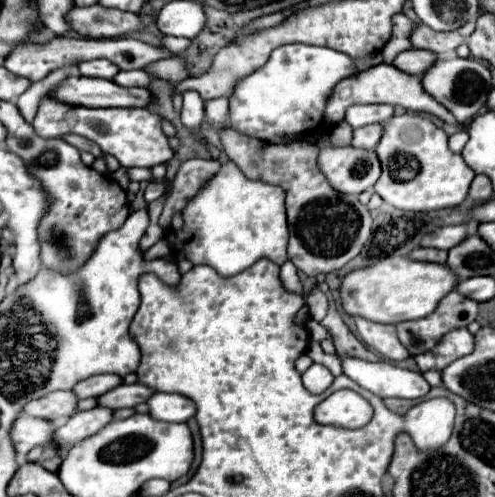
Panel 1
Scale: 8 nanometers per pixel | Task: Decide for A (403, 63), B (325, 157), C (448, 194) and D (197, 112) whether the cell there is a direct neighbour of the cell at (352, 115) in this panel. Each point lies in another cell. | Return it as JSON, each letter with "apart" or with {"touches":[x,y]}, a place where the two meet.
{"A":"apart","B":"apart","C":{"touches":[389,119]},"D":"apart"}

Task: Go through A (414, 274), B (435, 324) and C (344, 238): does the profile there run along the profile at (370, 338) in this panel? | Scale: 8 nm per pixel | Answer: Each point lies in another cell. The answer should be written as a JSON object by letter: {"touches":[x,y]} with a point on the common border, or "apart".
{"A":{"touches":[375,321]},"B":{"touches":[401,342]},"C":"apart"}

